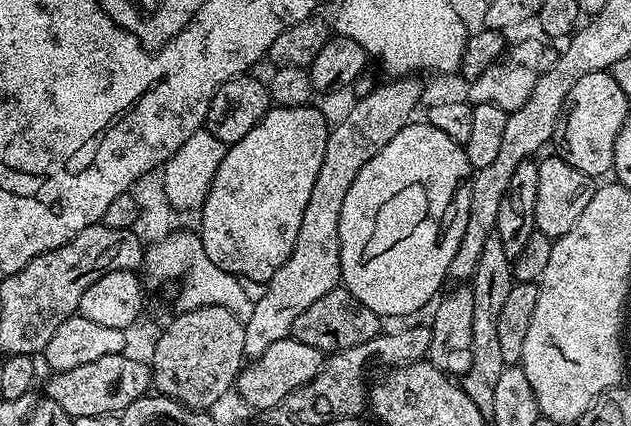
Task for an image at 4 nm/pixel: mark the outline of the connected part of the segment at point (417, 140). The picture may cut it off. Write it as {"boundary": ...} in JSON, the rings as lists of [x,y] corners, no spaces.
{"boundary":[[[424,120],[404,126],[402,132],[354,176],[354,184],[350,184],[350,192],[346,192],[342,220],[338,220],[343,289],[358,296],[366,308],[384,320],[416,314],[428,301],[431,303],[441,293],[440,285],[448,278],[450,260],[454,260],[454,252],[458,252],[458,244],[462,244],[462,232],[466,232],[473,173],[464,147],[450,140],[446,132],[438,132],[438,128]]]}

